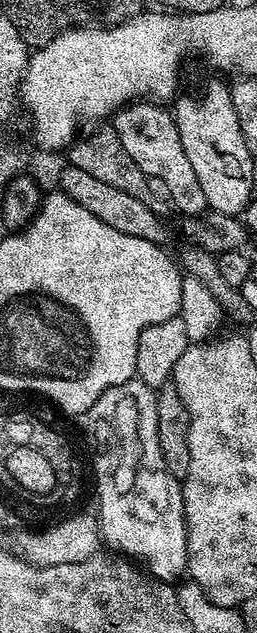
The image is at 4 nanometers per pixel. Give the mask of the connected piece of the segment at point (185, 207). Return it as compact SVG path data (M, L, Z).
M136 99L114 113L113 128L117 139L121 139L121 147L125 147L125 155L135 158L143 174L147 178L162 179L168 185L173 209L192 219L208 212L203 188L201 183L197 183L193 167L189 167L189 159L185 156L185 147L181 147L181 135L170 108L151 99Z

